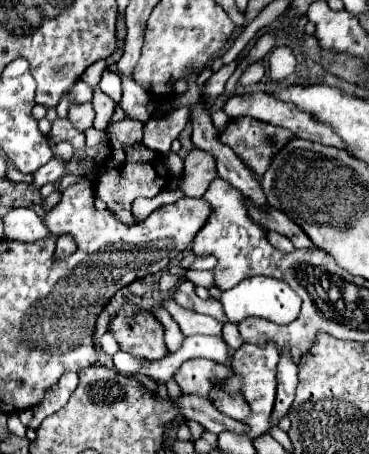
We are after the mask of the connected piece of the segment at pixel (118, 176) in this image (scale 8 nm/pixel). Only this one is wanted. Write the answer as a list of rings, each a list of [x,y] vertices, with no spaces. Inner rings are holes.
[[[124,118],[120,122],[112,122],[106,128],[108,134],[108,144],[110,144],[110,156],[104,160],[104,164],[98,168],[94,176],[94,196],[100,198],[108,210],[116,214],[124,224],[132,226],[136,224],[134,214],[132,214],[132,202],[136,198],[154,198],[162,190],[168,188],[172,182],[172,176],[164,164],[164,156],[146,148],[142,142],[142,128],[144,122]]]

